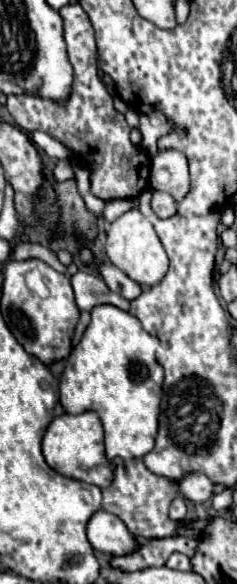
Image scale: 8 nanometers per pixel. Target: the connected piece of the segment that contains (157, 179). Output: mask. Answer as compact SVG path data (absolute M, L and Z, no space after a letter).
M163 150L151 160L151 178L149 184L153 190L163 190L181 202L189 192L189 170L187 158L177 150Z

